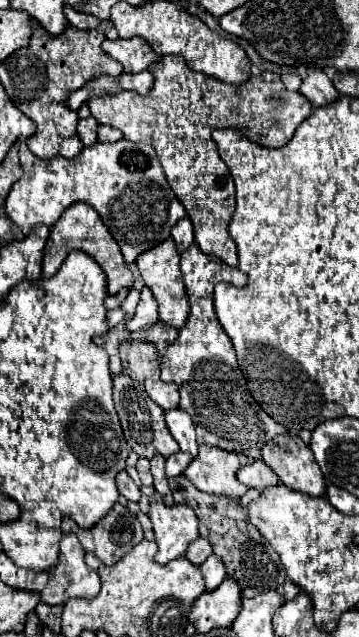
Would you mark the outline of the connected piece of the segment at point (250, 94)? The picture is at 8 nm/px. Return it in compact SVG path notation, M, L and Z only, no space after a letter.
M162 55L148 70L154 72L154 86L148 95L138 95L136 91L94 95L88 101L90 113L100 125L120 129L128 141L142 141L156 149L172 191L192 219L198 247L206 255L214 255L226 265L236 267L236 245L228 233L228 221L236 205L234 183L216 145L208 145L212 141L210 133L216 127L258 129L258 145L276 149L292 139L296 127L312 113L312 107L304 95L288 91L280 75L270 75L270 71L250 77L242 85L228 85L192 71L180 55Z

